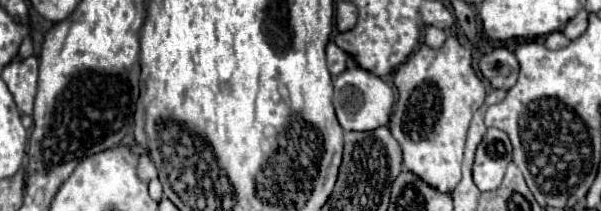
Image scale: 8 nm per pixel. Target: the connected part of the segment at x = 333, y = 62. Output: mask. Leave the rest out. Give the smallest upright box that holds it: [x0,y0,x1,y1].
[325,41,347,77]

